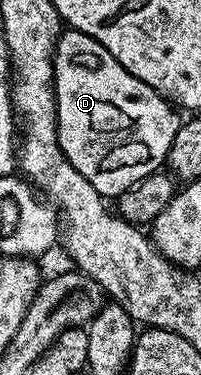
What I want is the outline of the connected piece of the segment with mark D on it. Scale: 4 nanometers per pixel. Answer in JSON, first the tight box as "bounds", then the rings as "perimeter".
{"bounds":[55,28,181,199],"perimeter":[[[72,28],[60,32],[59,41],[55,44],[55,110],[57,111],[57,135],[61,151],[69,159],[69,163],[77,171],[81,171],[81,175],[89,179],[89,183],[93,183],[95,190],[105,199],[115,199],[119,194],[133,188],[139,181],[155,173],[166,162],[167,153],[173,143],[173,135],[177,135],[181,124],[181,117],[178,117],[180,114],[176,112],[170,101],[166,101],[160,93],[153,91],[153,87],[141,83],[141,79],[129,75],[129,71],[125,71],[125,67],[121,67],[121,63],[117,63],[117,59],[113,59],[113,55],[109,55],[105,47],[101,47],[101,43],[97,43],[89,35]]]}

